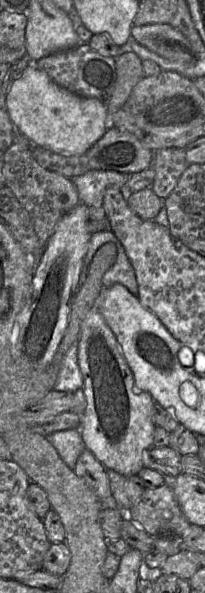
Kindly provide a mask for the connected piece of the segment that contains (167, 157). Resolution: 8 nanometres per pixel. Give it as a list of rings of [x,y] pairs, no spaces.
[[[165,148],[154,152],[155,179],[151,189],[159,198],[167,198],[188,166],[184,149]]]

